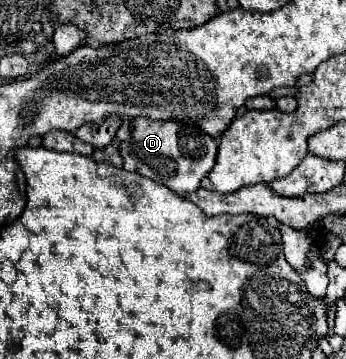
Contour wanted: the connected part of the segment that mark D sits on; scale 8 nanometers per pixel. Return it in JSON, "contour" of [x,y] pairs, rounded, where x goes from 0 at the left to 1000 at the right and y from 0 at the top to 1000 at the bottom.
{"contour":[[[396,326],[373,387],[350,393],[344,426],[355,437],[355,471],[390,476],[448,510],[488,521],[506,538],[564,538],[581,521],[581,499],[604,487],[627,437],[627,393],[587,370],[575,354],[546,354],[517,337],[448,337]]]}

